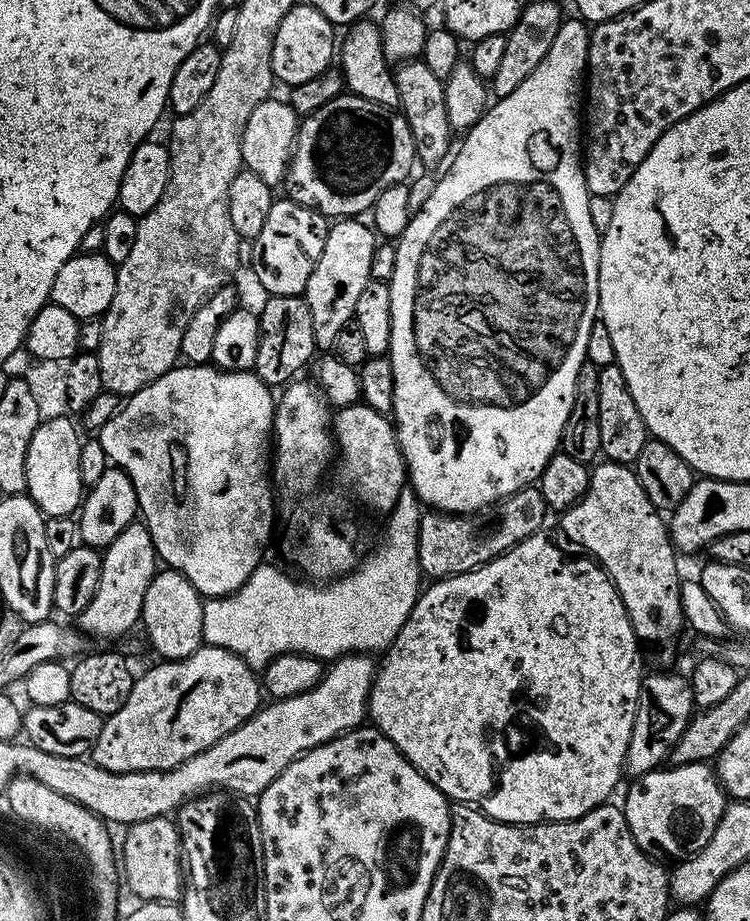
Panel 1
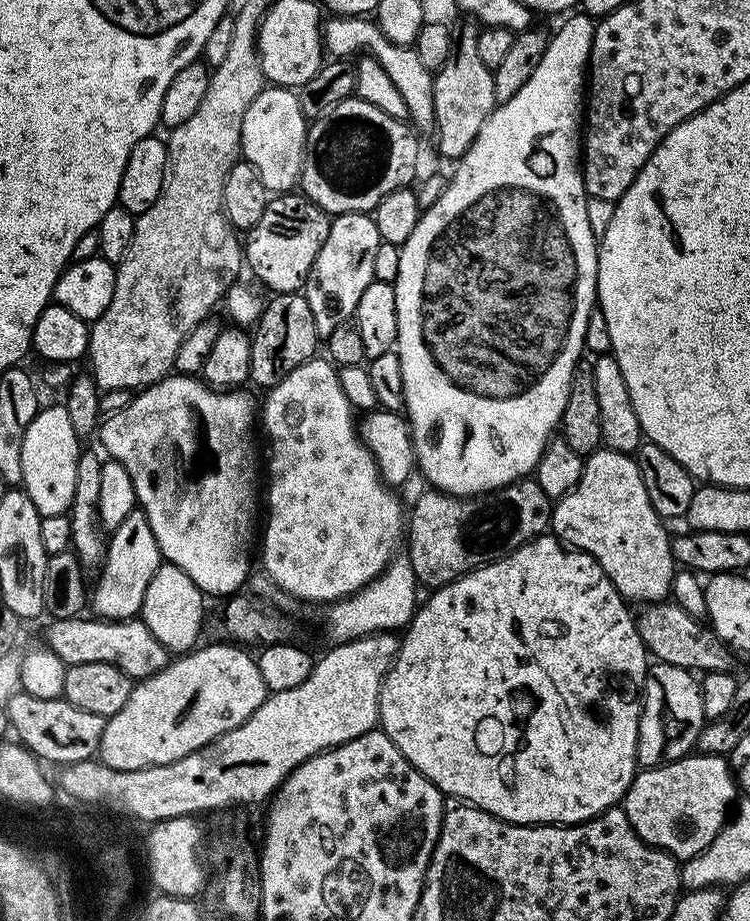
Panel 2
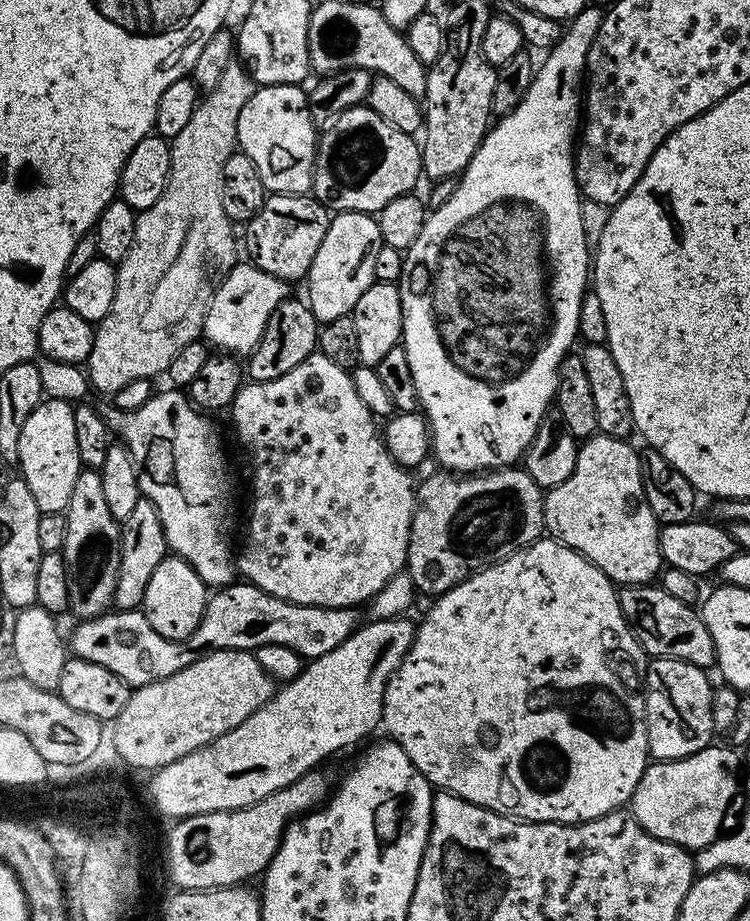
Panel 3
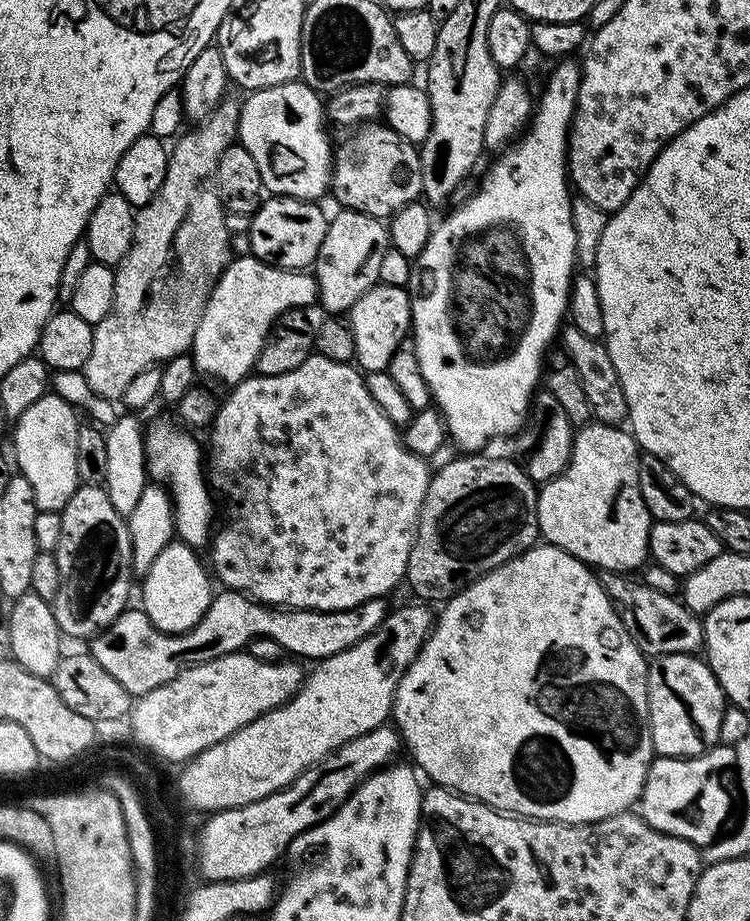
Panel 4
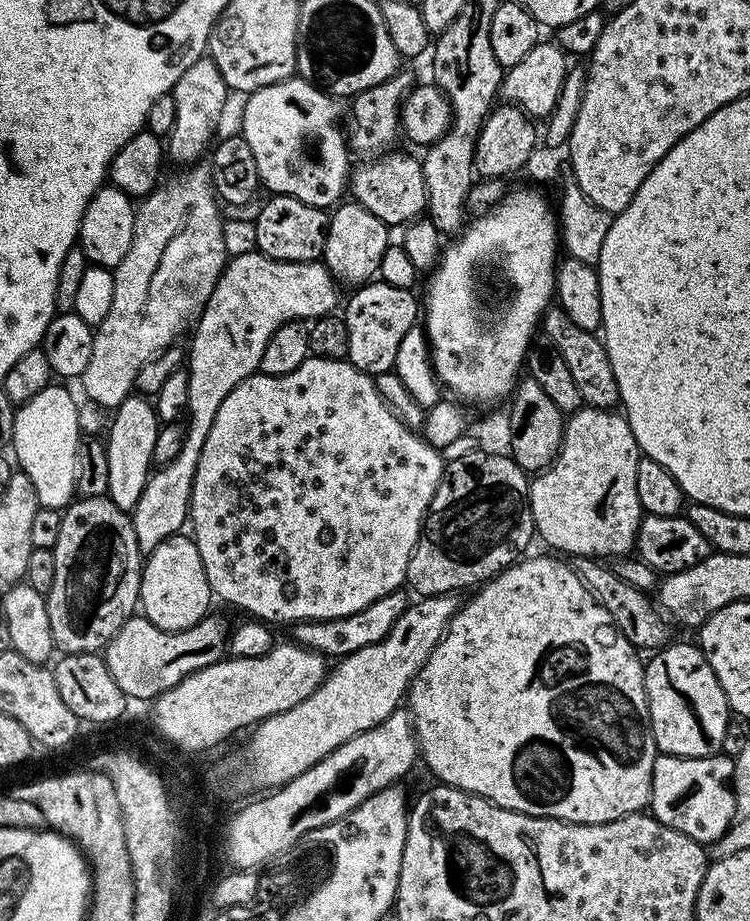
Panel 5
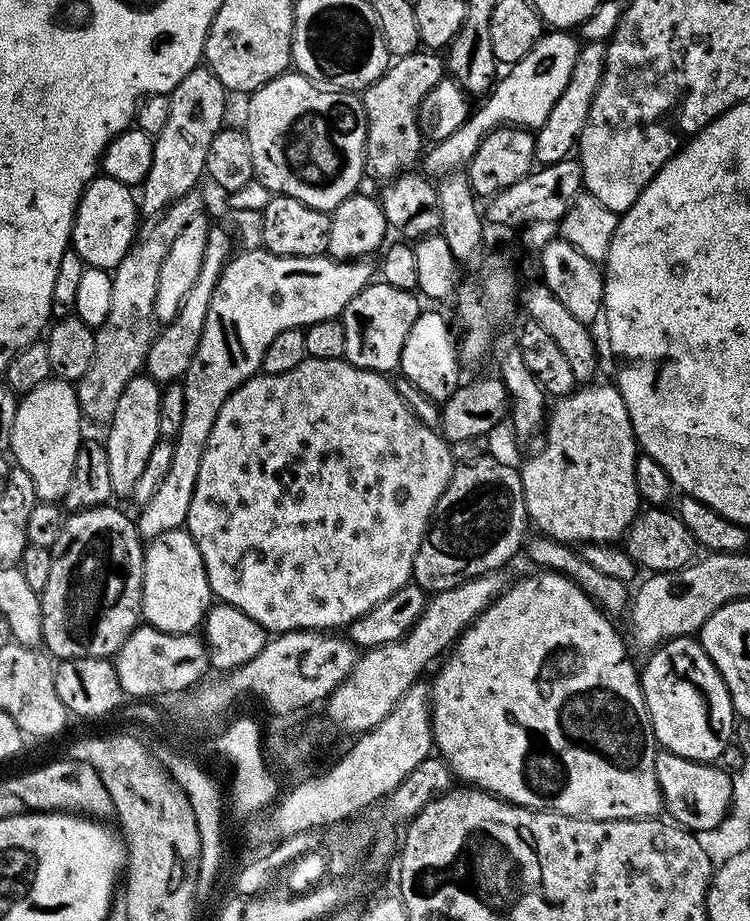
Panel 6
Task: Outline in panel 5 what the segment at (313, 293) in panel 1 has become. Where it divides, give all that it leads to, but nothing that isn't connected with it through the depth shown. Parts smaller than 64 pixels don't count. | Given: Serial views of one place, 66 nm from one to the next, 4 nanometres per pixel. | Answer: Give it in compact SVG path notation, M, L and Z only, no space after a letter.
M341 203L331 213L322 263L341 285L359 286L369 283L379 273L382 254L390 243L390 228L378 218L374 218L374 214L370 214L370 210L366 210L361 204L347 203Z

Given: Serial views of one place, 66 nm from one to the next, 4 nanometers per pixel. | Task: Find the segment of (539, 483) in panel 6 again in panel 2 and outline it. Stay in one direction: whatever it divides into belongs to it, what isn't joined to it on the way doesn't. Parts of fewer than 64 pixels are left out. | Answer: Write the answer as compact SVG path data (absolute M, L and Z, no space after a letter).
M601 446L591 452L583 463L580 481L555 501L551 531L565 545L579 548L581 552L589 552L600 563L602 570L625 601L663 601L671 593L672 580L676 576L678 565L672 558L672 540L664 529L665 521L654 510L650 494L646 494L646 486L642 482L642 474L635 459L629 453L615 452Z

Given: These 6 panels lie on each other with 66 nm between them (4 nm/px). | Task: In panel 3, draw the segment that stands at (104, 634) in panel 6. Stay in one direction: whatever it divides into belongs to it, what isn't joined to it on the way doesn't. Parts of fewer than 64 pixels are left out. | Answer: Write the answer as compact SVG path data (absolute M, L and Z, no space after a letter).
M84 468L74 478L74 491L64 512L66 518L66 542L64 561L70 580L68 612L76 615L77 621L92 620L102 616L113 607L112 592L116 588L120 565L121 521L110 514L106 494L102 490L102 478L95 468Z

